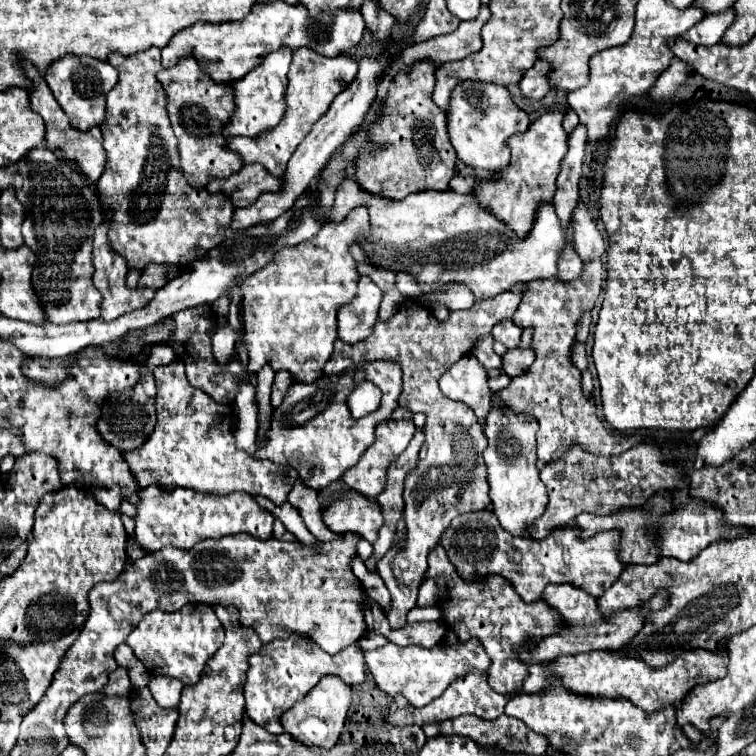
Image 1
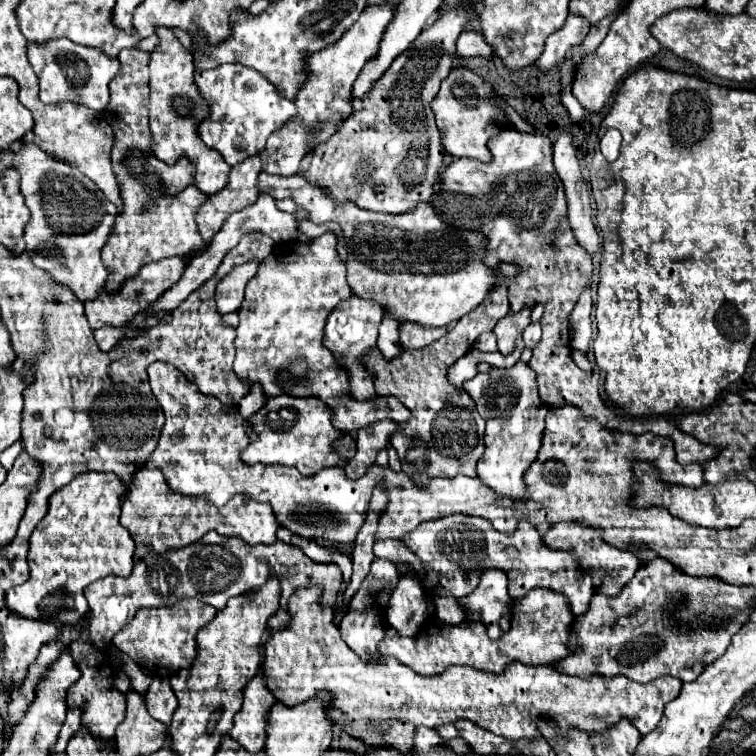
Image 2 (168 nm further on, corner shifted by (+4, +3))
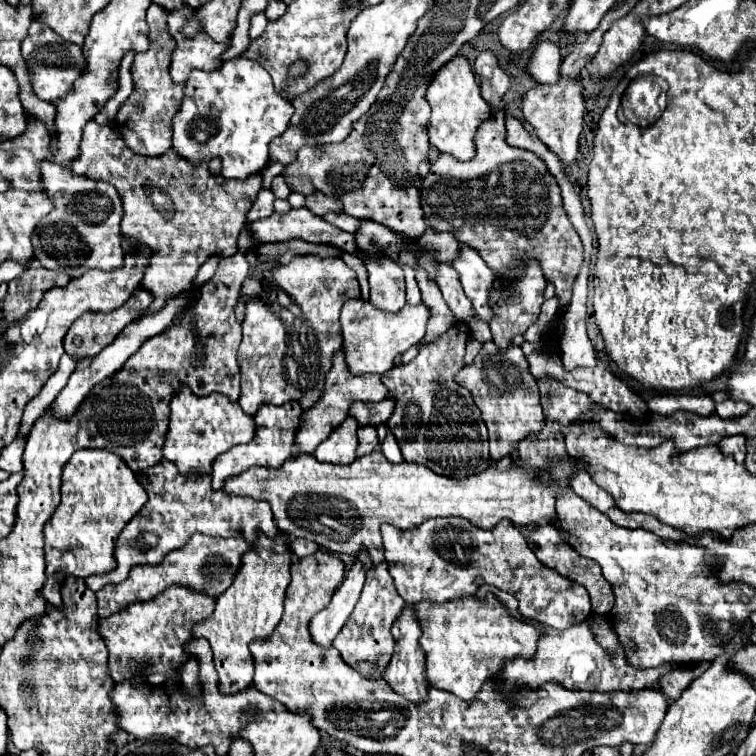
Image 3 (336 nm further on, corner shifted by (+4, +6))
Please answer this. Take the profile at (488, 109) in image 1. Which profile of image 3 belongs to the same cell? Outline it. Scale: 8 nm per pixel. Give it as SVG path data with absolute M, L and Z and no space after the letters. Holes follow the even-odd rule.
M455 56L449 66L443 66L435 74L427 88L427 102L431 106L429 118L429 140L443 154L451 154L457 160L471 160L475 156L475 132L491 118L491 106L481 98L479 86L473 80L473 70L463 56Z

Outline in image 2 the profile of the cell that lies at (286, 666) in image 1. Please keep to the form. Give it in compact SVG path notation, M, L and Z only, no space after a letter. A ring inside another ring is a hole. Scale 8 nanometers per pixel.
M259 671L259 675L245 685L243 707L235 715L235 723L227 731L227 735L235 739L239 745L243 745L243 749L247 749L249 753L263 749L263 743L265 743L263 729L267 723L265 717L273 703L275 703L275 697L271 695L271 691L267 691L263 671Z

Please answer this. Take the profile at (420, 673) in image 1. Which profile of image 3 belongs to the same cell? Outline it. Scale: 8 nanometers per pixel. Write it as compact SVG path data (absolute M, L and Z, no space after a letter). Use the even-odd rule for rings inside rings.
M487 594L485 602L467 596L443 604L417 602L415 608L423 630L419 646L425 652L427 680L463 700L471 700L479 692L479 686L497 674L507 660L517 656L533 658L537 652L541 632L533 624L511 616L509 608L493 594Z

